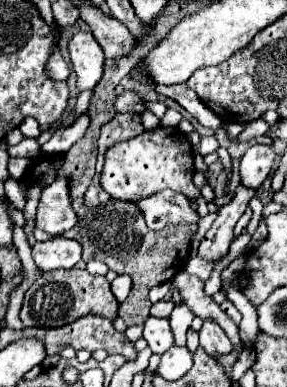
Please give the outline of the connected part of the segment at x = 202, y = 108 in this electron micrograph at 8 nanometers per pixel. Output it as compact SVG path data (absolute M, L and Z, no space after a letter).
M180 83L180 85L154 85L154 91L160 93L160 95L166 95L170 99L174 99L180 107L184 107L200 125L204 127L210 127L210 129L218 129L222 127L222 121L220 117L216 117L214 113L210 113L210 109L200 101L200 97L196 97L196 93L186 85L186 83Z

